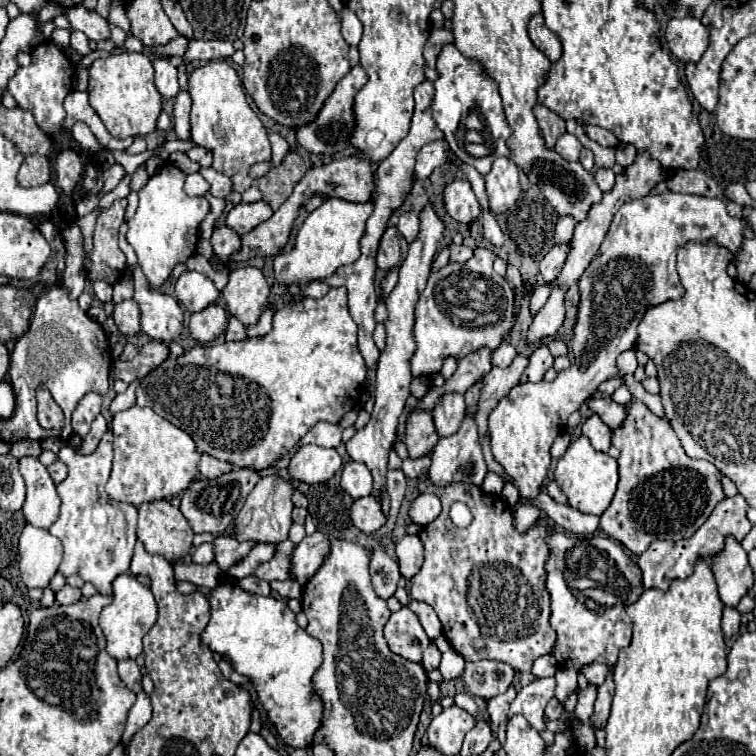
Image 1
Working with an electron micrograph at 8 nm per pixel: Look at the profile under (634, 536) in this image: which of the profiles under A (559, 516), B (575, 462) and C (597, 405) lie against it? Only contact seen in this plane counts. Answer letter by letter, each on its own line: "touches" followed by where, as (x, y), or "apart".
A: touches (599, 524)
B: touches (616, 488)
C: touches (623, 420)

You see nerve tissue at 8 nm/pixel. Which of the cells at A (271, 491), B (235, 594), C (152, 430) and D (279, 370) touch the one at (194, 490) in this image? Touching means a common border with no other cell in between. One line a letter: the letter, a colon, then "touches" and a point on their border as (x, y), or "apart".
A: touches (244, 502)
B: apart
C: touches (188, 486)
D: touches (246, 466)

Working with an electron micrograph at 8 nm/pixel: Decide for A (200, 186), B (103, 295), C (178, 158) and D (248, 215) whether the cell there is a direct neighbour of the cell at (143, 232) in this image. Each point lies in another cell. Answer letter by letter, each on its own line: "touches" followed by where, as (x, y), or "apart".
A: touches (186, 192)
B: apart
C: touches (176, 166)
D: apart

